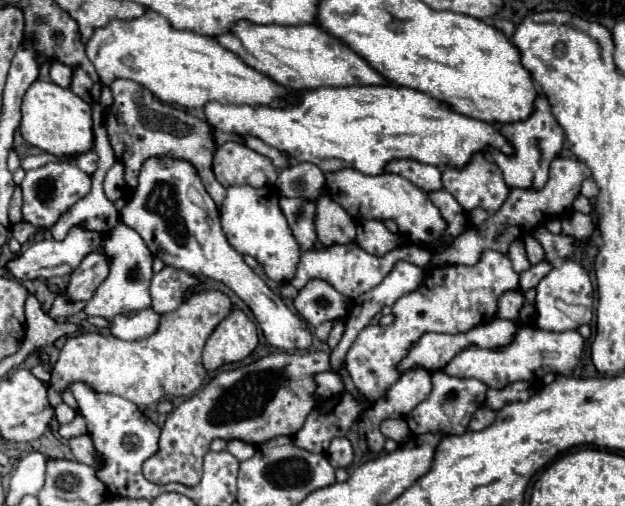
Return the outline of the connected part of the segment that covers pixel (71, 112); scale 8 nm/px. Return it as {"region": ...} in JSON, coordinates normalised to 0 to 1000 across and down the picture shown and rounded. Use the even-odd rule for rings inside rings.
{"region":[[[58,158],[35,202],[35,245],[32,261],[51,289],[86,304],[86,308],[128,308],[150,296],[147,261],[147,213],[141,202],[125,194],[115,178],[93,166]]]}

